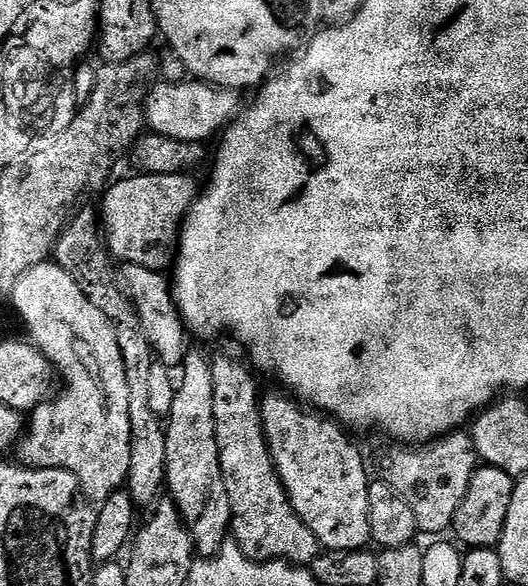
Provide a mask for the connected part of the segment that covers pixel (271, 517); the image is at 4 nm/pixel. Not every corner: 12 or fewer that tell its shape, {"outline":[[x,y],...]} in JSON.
{"outline":[[212,353],[215,434],[232,543],[252,560],[312,565],[265,441],[254,369]]}

